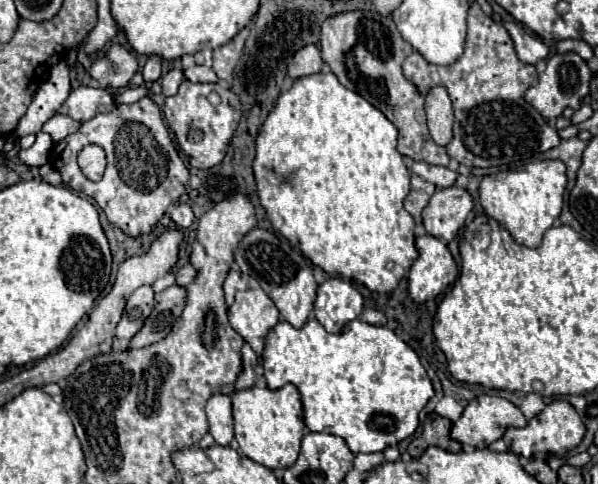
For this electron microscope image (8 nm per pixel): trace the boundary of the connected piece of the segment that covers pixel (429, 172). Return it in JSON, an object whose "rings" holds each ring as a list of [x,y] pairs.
{"rings":[[[414,162],[412,172],[418,174],[420,178],[424,178],[426,182],[432,182],[436,188],[446,188],[446,186],[454,186],[458,174],[452,172],[450,168],[444,166],[432,166],[426,162]]]}

